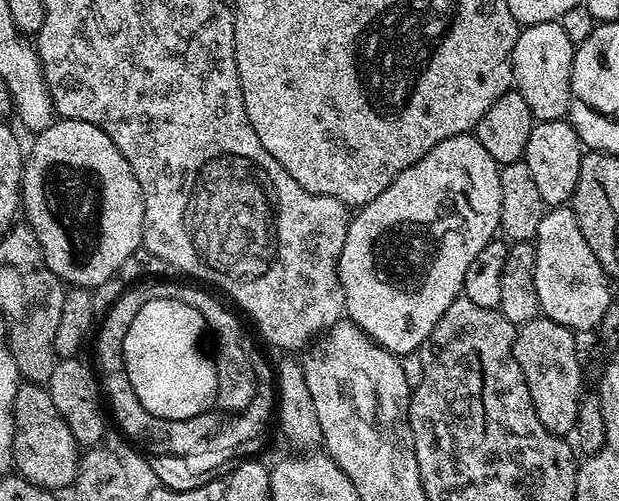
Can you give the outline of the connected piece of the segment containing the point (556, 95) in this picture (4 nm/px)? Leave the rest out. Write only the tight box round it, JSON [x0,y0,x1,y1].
[512,21,576,120]

